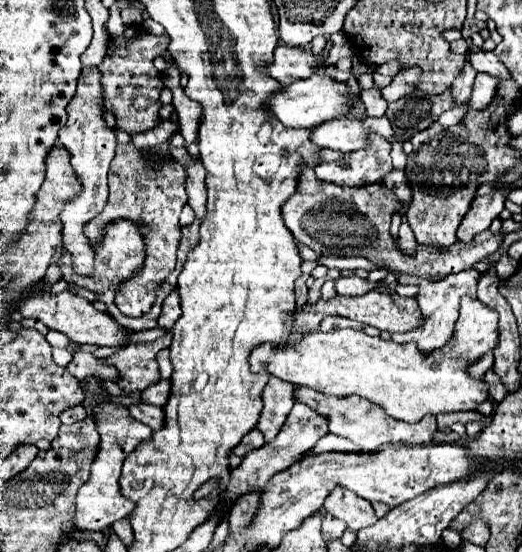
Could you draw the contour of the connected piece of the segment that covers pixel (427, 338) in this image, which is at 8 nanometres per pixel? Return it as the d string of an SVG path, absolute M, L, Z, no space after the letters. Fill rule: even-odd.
M466 269L462 273L454 273L454 275L438 281L438 283L432 283L428 279L396 274L395 277L399 284L418 286L419 291L416 295L416 301L418 301L418 305L422 309L424 325L414 329L414 331L408 331L408 333L394 333L392 341L394 343L410 343L410 341L414 341L418 345L418 349L422 349L422 353L432 353L434 349L442 349L442 345L446 345L446 341L450 339L450 333L454 331L454 321L458 319L458 309L460 309L462 295L476 297L478 275L480 273L476 269Z

